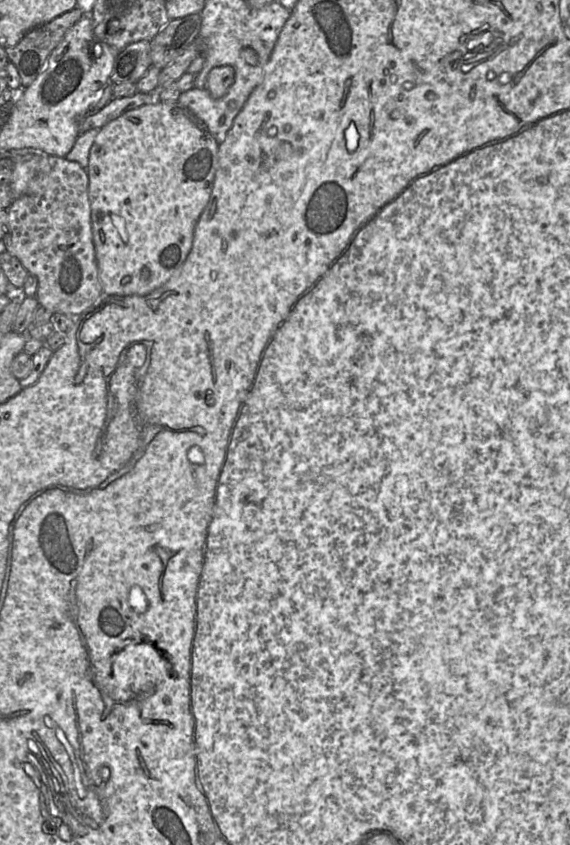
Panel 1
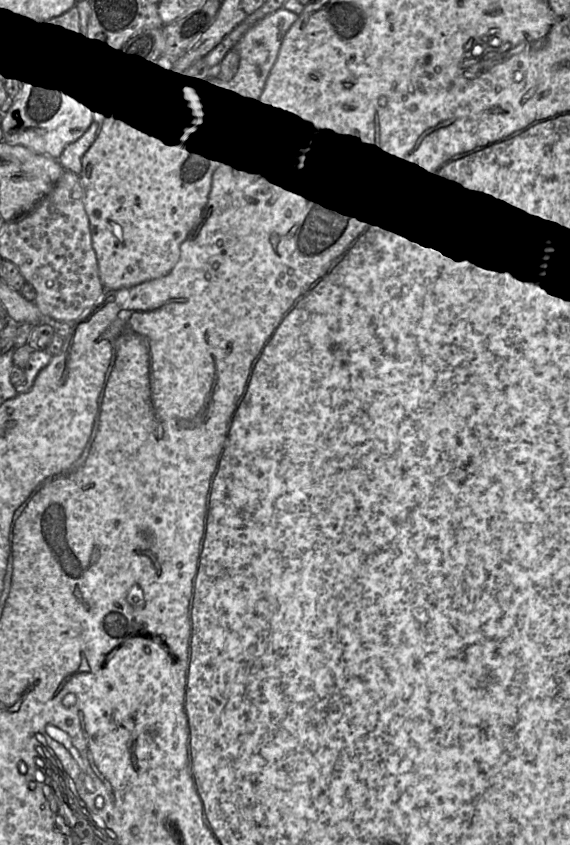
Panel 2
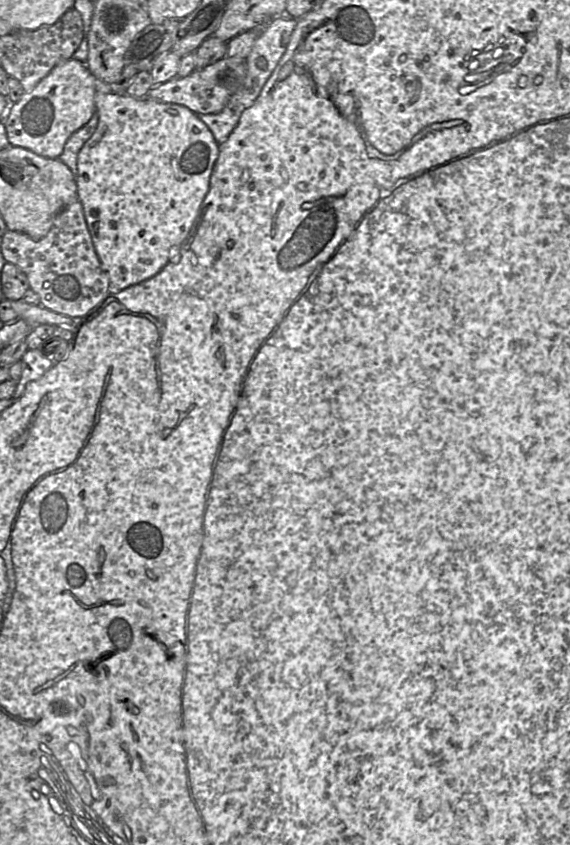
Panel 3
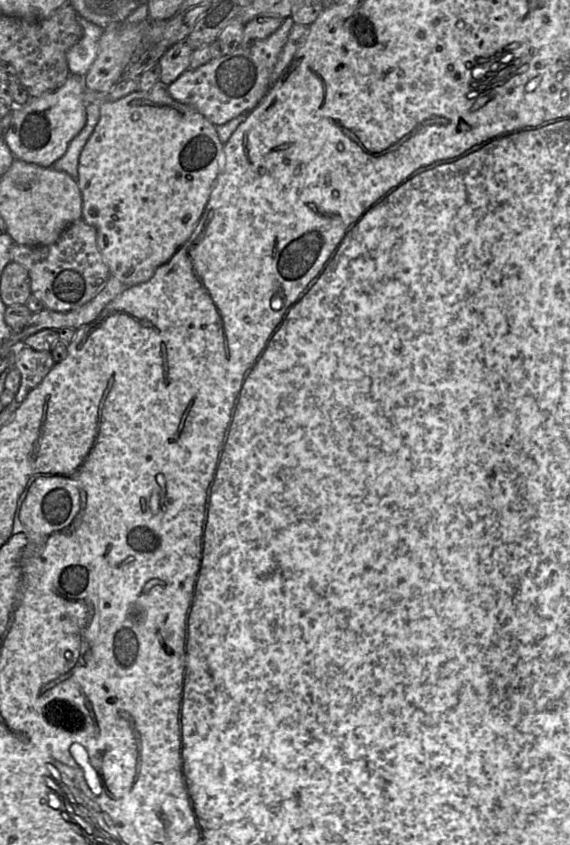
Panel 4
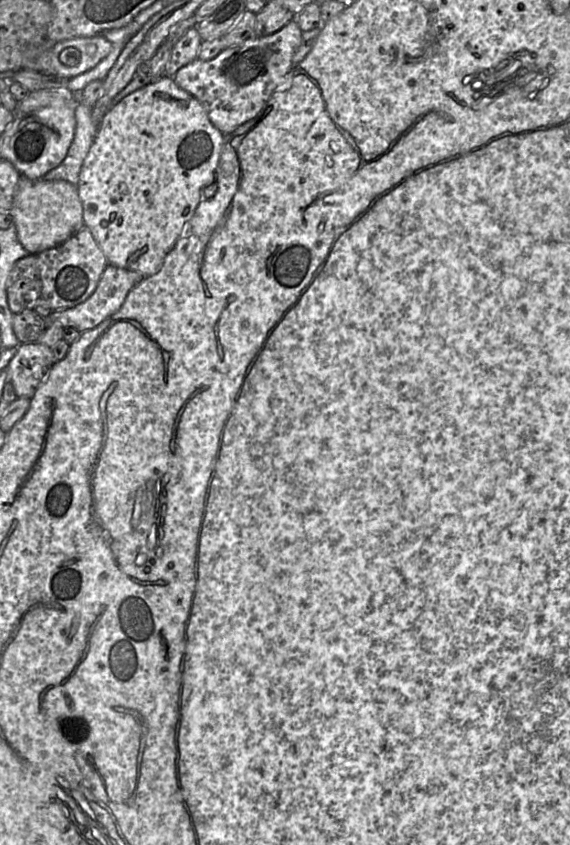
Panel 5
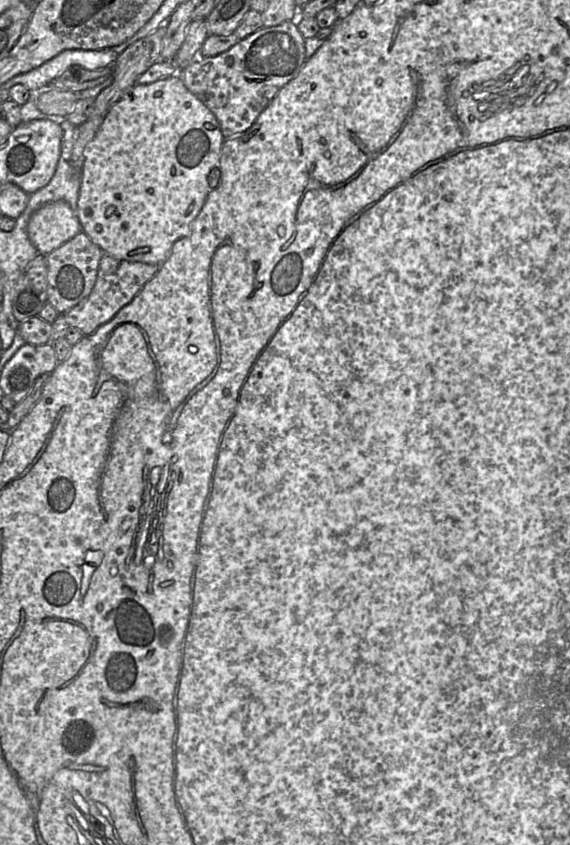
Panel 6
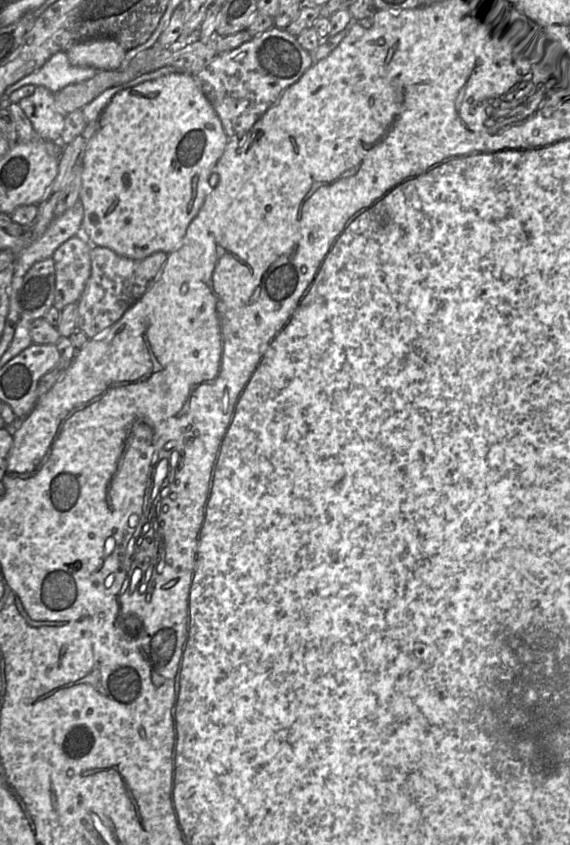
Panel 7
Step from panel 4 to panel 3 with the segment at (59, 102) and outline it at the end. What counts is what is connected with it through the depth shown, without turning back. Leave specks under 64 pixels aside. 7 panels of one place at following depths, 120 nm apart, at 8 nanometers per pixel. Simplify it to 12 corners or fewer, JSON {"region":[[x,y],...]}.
{"region":[[72,57],[12,105],[10,146],[57,159],[95,113],[98,81]]}

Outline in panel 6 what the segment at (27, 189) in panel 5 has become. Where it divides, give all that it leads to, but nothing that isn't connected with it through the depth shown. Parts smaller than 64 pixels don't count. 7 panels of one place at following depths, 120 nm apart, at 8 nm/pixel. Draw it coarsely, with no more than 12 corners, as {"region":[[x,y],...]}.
{"region":[[65,201],[31,216],[28,236],[48,255],[81,231]]}

